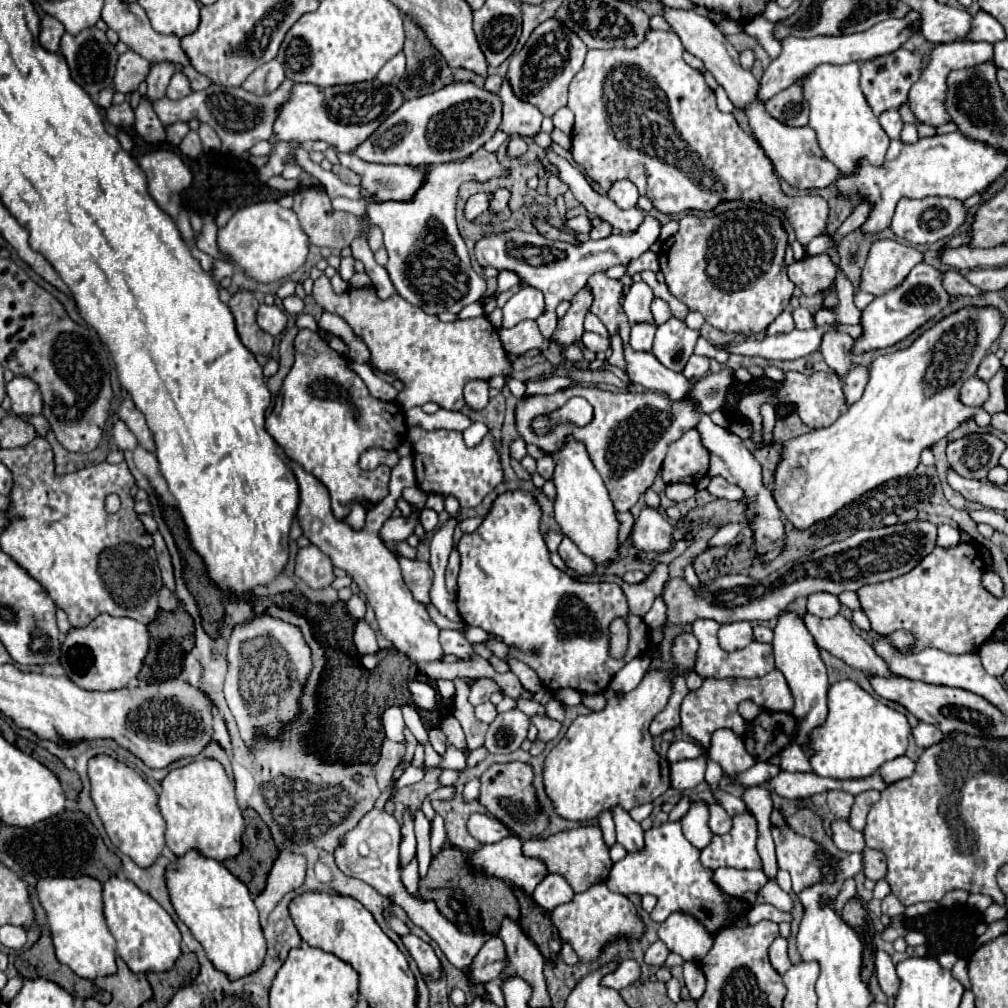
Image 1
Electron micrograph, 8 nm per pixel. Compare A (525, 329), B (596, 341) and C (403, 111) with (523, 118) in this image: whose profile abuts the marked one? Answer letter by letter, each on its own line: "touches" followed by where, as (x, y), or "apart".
A: apart
B: apart
C: touches (501, 111)

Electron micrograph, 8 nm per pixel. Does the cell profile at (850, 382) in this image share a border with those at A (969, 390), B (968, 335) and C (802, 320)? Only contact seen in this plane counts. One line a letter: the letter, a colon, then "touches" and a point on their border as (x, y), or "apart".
A: apart
B: touches (863, 389)
C: apart

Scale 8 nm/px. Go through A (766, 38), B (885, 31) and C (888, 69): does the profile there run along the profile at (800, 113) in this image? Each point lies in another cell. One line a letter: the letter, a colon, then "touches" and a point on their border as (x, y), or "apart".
A: apart
B: touches (782, 90)
C: apart

